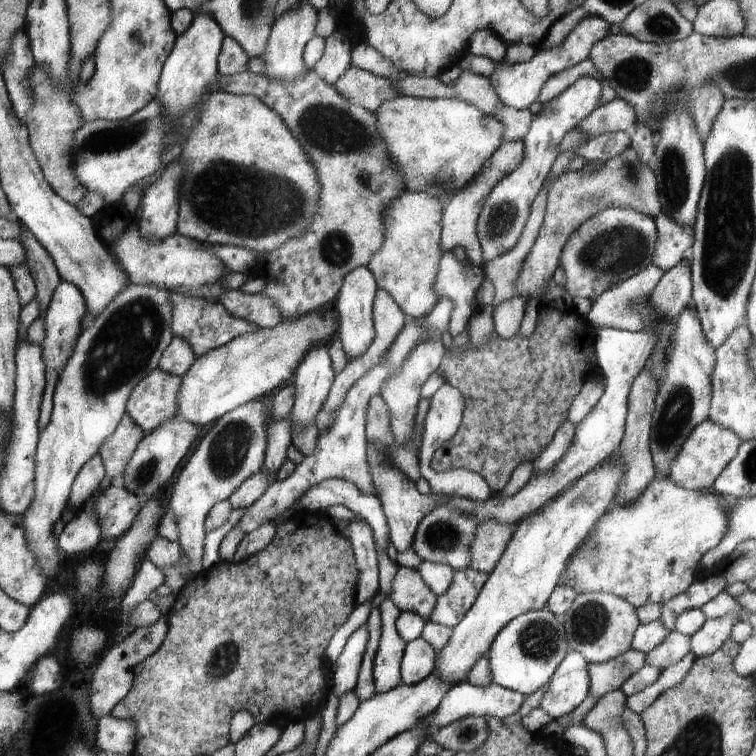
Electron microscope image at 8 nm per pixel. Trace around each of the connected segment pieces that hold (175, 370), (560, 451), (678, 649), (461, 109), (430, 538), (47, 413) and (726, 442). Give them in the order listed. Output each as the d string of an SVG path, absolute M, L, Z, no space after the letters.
M175 336L171 346L164 353L161 369L174 375L186 375L198 359L195 345L184 336Z
M567 420L559 428L552 442L543 452L540 452L539 458L534 461L534 474L544 474L552 470L554 464L564 458L564 453L571 447L574 436L576 436L576 424Z
M670 631L662 644L658 644L652 652L645 654L645 661L648 666L656 666L662 673L670 666L678 664L688 652L690 652L690 636Z
M400 95L380 104L375 114L384 144L404 172L408 191L427 192L436 200L466 188L499 150L505 135L502 121L460 99Z
M454 506L432 509L418 524L410 548L424 561L446 564L454 570L464 570L471 566L471 544L475 540L478 525L476 520Z
M63 280L58 286L54 294L54 300L50 304L48 312L46 312L46 328L48 328L48 338L43 344L44 360L50 368L50 374L46 376L46 392L44 392L44 400L42 400L42 414L40 414L40 432L43 432L51 421L54 410L54 393L60 382L60 376L63 375L64 368L71 362L74 352L76 352L76 344L79 342L80 336L88 327L94 324L96 318L88 316L88 301L84 292L76 286L70 284L68 280Z
M708 418L691 432L691 436L683 444L678 458L671 465L668 478L692 492L713 490L714 481L720 472L728 466L728 462L734 458L740 444L742 444L742 438L737 433L732 432L732 429L714 424Z

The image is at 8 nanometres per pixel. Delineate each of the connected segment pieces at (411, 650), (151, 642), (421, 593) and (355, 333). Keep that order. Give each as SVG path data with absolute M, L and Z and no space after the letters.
M415 638L405 646L400 668L404 684L418 684L434 672L436 653L424 638Z
M162 616L156 624L152 626L138 627L136 632L132 632L122 644L114 644L111 651L106 655L102 664L98 666L92 678L90 693L90 710L94 718L98 721L105 716L112 715L114 708L130 694L134 680L136 680L136 666L148 660L153 653L158 652L166 638L170 634L169 617Z
M400 566L392 582L390 598L401 611L416 612L425 621L428 621L439 600L416 569Z
M369 267L356 268L344 280L343 288L338 298L334 300L334 308L340 314L341 327L338 337L342 343L342 350L347 360L355 360L362 356L370 344L374 342L373 304L376 296L377 284Z

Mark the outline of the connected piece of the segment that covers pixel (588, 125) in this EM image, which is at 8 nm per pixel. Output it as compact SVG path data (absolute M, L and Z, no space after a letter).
M618 97L604 106L597 106L576 128L584 132L586 138L593 139L606 133L631 132L635 122L636 112L632 105Z

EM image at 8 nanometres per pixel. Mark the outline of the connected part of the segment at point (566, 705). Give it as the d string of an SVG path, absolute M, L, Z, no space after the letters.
M569 650L567 658L559 664L540 701L543 710L553 719L570 714L581 703L591 688L588 676L590 662L579 652Z

